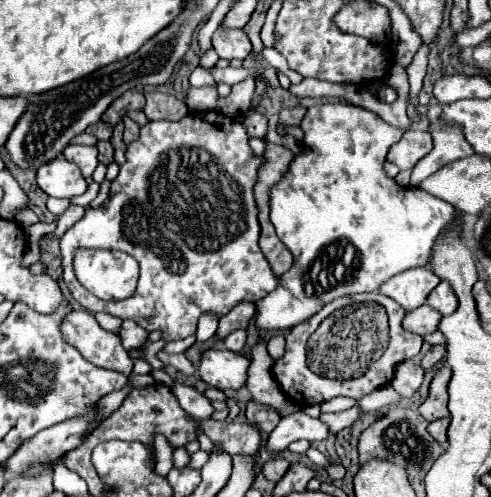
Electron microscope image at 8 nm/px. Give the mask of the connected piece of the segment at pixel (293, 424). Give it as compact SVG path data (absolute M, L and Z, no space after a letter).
M295 412L291 416L285 416L281 418L281 422L277 424L277 428L269 434L267 442L265 442L265 450L269 452L283 452L287 450L287 446L295 440L323 440L329 436L329 430L327 430L327 424L323 424L321 420L317 418L311 418L303 412Z

